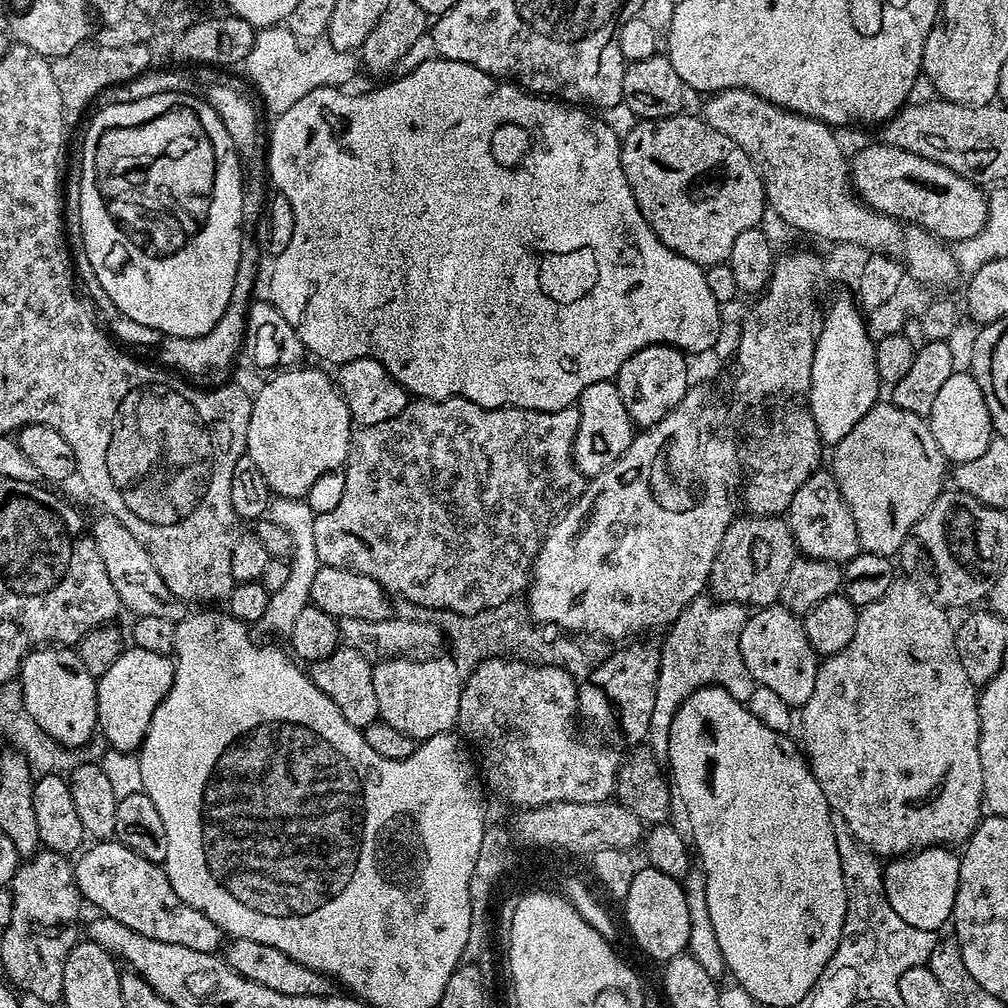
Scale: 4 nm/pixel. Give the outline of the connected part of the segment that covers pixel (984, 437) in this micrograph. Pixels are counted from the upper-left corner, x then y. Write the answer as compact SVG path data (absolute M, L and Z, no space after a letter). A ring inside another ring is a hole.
M957 370L950 378L946 378L946 383L938 389L934 410L931 416L927 417L927 421L934 434L934 442L938 442L938 450L942 450L945 461L953 465L974 462L974 458L982 458L982 454L986 454L994 438L986 398L978 382L967 371Z

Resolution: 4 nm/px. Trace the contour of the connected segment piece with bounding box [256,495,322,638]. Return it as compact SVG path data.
M275 495L270 501L267 519L282 526L289 534L292 544L292 554L289 559L290 575L288 581L280 590L276 590L269 595L266 612L259 620L257 629L264 632L270 632L276 636L291 637L296 617L302 610L309 605L310 585L314 580L314 575L322 566L317 558L317 547L314 543L314 522L316 513L307 504L307 501L299 497L277 496Z

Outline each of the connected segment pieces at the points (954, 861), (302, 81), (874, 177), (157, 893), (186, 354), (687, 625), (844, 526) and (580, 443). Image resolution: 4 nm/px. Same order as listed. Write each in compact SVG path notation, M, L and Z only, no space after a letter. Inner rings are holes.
M951 847L924 848L921 852L897 856L889 859L882 871L884 893L890 906L894 906L894 914L898 914L902 922L918 930L939 933L940 927L951 921L960 881L960 857Z
M273 26L257 31L254 46L242 62L242 69L252 79L256 87L255 95L265 113L272 112L273 117L281 116L294 102L306 98L310 90L341 83L336 67L346 60L345 53L331 46L324 46L321 52L315 52L312 46L305 46L286 26Z
M883 142L866 145L856 157L851 157L850 179L855 195L875 212L881 212L883 216L893 217L918 228L925 228L941 242L973 238L988 222L988 196L981 185L954 174L954 170L938 162L930 162L930 158L922 158L910 150L898 150L898 146Z
M114 838L93 843L92 846L93 848L85 847L74 860L76 885L81 897L87 903L89 900L94 907L100 908L96 910L103 915L122 922L122 926L130 926L130 930L134 930L146 938L154 938L158 942L174 942L174 946L186 946L186 950L211 953L217 951L216 947L219 946L220 939L222 939L220 927L214 922L210 922L210 918L206 918L206 914L194 910L194 906L182 902L182 898L178 898L178 894L174 894L174 886L170 886L168 873L161 865L134 854L134 850L122 846Z
M230 290L230 302L226 306L226 314L218 318L218 326L214 326L210 334L202 334L198 338L163 337L162 347L159 349L161 350L159 363L165 369L179 374L183 379L205 390L227 385L248 336L249 308L240 308L240 312L236 312L236 300L240 300L240 296L236 296L235 290ZM220 336L224 336L224 340L220 340ZM216 340L220 340L220 344L224 344L224 352L228 352L228 356L220 356L220 364L224 364L224 368L216 368ZM228 344L232 344L232 348L228 348Z
M701 594L678 614L678 618L663 633L664 644L659 645L660 665L658 682L654 690L654 714L650 717L650 730L646 744L657 758L668 755L670 726L674 714L699 688L719 686L728 691L735 700L747 702L758 687L756 680L746 670L740 653L742 626L748 621L749 609L743 604L726 604L711 595Z
M818 470L798 486L798 494L790 502L786 513L788 529L801 557L824 560L826 563L843 566L862 550L854 518L840 493L840 487L828 470Z
M612 380L594 382L594 386L586 386L586 390L582 390L580 395L578 407L580 421L572 447L572 460L585 478L591 478L605 472L610 465L618 462L618 458L622 458L632 441L634 425L630 414L626 414L626 406L622 406L622 398Z

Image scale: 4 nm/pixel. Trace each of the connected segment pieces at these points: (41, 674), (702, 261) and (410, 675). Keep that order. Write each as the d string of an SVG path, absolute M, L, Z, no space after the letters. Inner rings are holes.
M41 646L29 652L18 673L18 683L24 695L30 718L50 734L63 748L80 750L97 735L97 677L80 664L79 655L68 646Z
M681 114L679 116L667 116L661 120L640 120L636 122L636 125L628 133L623 133L620 145L620 161L622 162L622 170L626 174L626 182L630 182L630 190L636 199L638 210L644 215L646 222L654 230L656 237L671 252L676 252L682 258L690 258L690 262L701 266L725 263L730 254L730 249L734 246L734 241L738 239L738 234L742 234L742 230L750 230L757 227L763 221L766 211L764 183L754 166L754 162L750 162L746 150L742 150L742 146L738 146L738 142L734 142L730 138L726 138L726 134L714 130L699 115Z
M405 654L394 656L390 660L381 660L372 666L374 694L378 694L380 719L418 742L456 728L462 669L451 655L440 655L413 658Z

